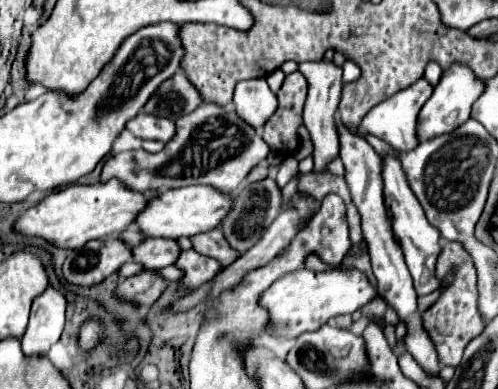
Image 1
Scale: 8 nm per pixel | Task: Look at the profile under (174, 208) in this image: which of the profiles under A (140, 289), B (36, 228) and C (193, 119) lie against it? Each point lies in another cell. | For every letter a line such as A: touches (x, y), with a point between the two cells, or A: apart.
A: apart
B: touches (144, 207)
C: touches (198, 184)

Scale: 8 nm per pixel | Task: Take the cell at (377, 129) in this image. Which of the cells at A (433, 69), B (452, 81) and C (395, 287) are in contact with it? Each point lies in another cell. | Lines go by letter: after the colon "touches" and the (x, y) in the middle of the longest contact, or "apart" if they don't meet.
A: touches (428, 81)
B: touches (419, 112)
C: touches (358, 133)

